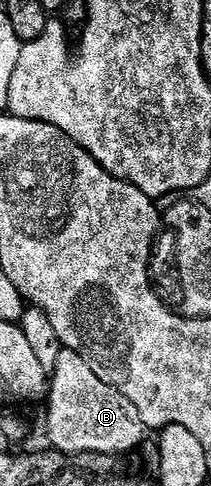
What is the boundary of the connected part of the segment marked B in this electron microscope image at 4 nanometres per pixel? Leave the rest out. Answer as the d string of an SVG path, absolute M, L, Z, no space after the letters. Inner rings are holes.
M72 349L57 355L57 363L49 373L47 405L47 437L50 448L68 455L80 453L114 453L122 455L144 444L145 426L137 407L109 383L101 383L93 367Z

